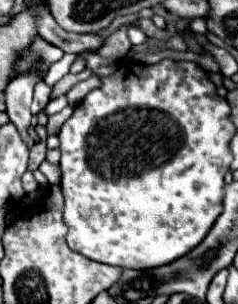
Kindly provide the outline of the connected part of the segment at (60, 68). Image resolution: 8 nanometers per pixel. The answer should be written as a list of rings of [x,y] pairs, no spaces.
[[[64,54],[64,58],[58,60],[58,62],[52,66],[52,70],[48,72],[48,78],[44,78],[44,82],[50,84],[50,86],[54,86],[62,76],[68,74],[68,70],[70,70],[70,66],[72,66],[72,62],[74,62],[76,58],[78,58],[78,56],[74,56],[74,54]]]

